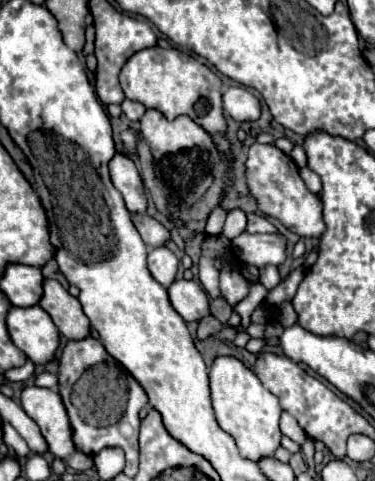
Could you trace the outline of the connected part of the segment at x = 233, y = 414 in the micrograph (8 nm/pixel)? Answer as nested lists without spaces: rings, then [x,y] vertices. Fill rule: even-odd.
[[[219,356],[209,370],[209,382],[211,382],[211,400],[217,422],[227,434],[233,436],[241,456],[255,462],[261,458],[271,458],[279,448],[283,436],[279,430],[279,418],[281,418],[279,400],[237,358]]]

